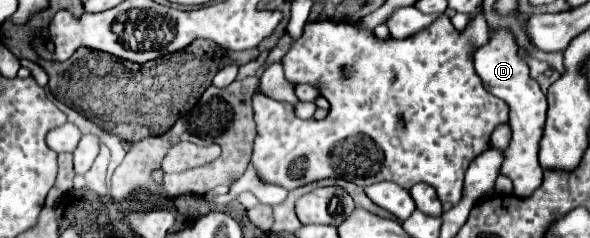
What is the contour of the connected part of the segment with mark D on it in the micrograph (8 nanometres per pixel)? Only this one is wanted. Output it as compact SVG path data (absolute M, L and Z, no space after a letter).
M502 30L502 32L492 32L492 38L488 44L476 48L472 52L474 60L474 70L482 78L484 88L502 98L510 106L510 128L512 128L512 140L510 146L504 150L504 162L500 174L508 176L514 182L514 194L520 198L528 198L536 188L542 184L542 168L538 164L538 150L540 150L540 140L544 134L544 124L546 124L546 96L542 94L538 82L528 76L528 66L526 62L518 56L518 46L514 38Z

